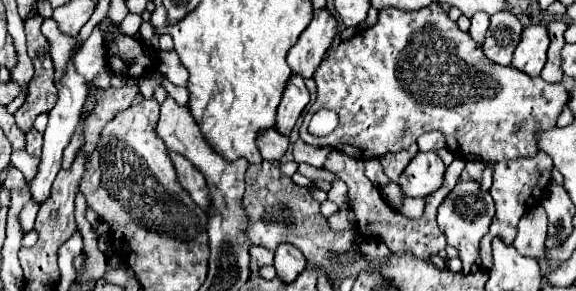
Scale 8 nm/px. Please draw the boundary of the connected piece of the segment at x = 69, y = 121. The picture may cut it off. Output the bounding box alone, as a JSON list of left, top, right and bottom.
[32,61,88,203]

